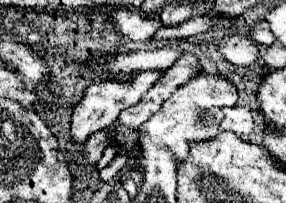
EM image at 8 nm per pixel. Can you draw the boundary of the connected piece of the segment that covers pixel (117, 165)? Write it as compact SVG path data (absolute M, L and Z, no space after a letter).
M117 155L106 167L99 171L99 175L104 182L113 178L127 162L128 157L124 155Z

